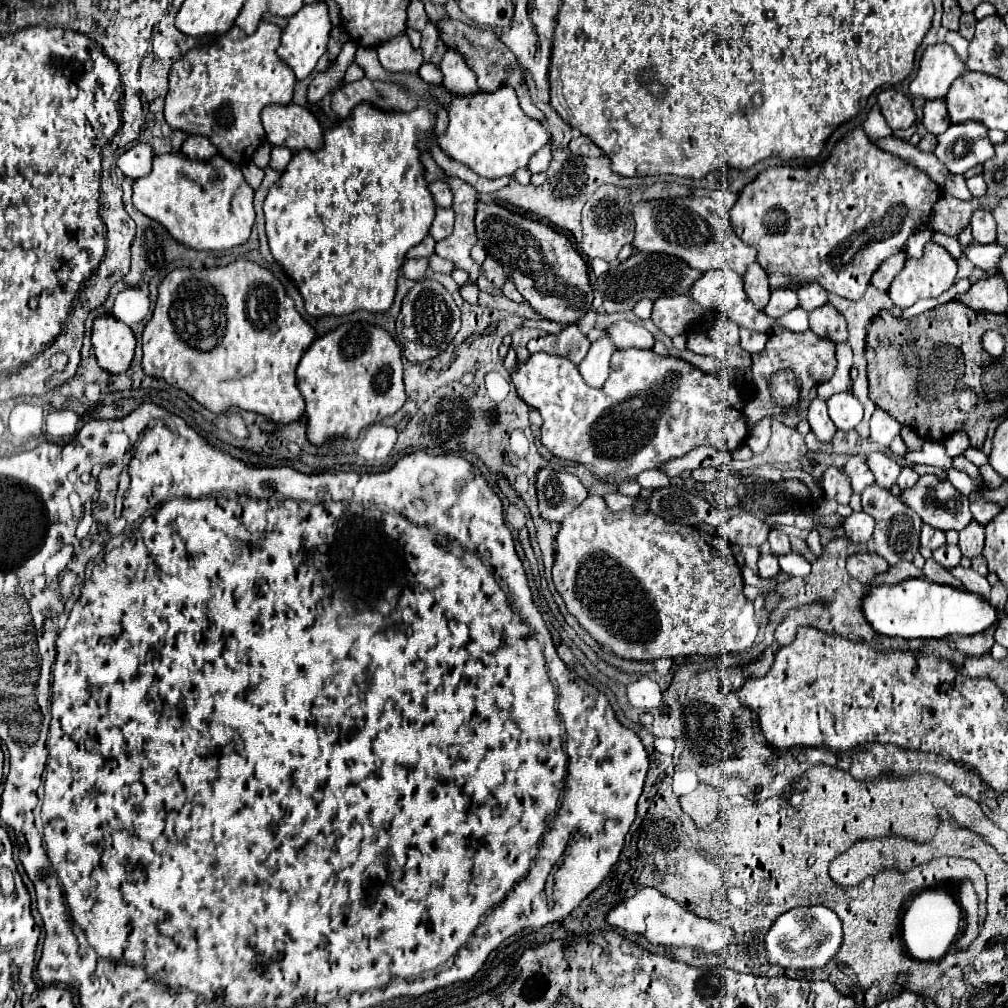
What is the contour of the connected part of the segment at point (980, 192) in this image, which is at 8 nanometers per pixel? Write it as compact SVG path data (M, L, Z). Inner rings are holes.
M981 175L971 177L967 181L967 185L969 185L969 191L973 193L973 197L983 197L987 193L987 183L985 183L985 179Z

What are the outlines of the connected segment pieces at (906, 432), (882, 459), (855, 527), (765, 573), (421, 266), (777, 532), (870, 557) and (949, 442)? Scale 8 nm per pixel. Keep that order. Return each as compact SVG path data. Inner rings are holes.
M903 425L903 429L901 429L901 437L903 437L903 441L905 441L905 445L907 445L907 449L909 451L917 451L917 449L921 449L923 447L923 437L911 427L911 425Z
M871 453L869 457L869 469L873 471L875 479L877 479L877 485L885 487L885 489L891 489L895 483L897 483L897 475L901 473L901 463L893 461L887 453Z
M865 511L861 513L853 513L851 517L845 519L843 529L845 535L853 541L853 543L867 543L873 537L873 527L875 527L875 519L871 515L867 515Z
M773 553L759 557L759 575L763 579L773 579L779 575L779 571L781 571L781 567L779 567L777 557Z
M419 257L419 259L407 259L405 265L403 265L403 275L409 277L409 279L423 279L425 277L425 271L429 267L429 259L427 257Z
M773 529L771 535L769 535L769 545L771 545L771 551L775 555L785 555L791 551L791 545L789 545L789 537L787 533L783 533L781 529Z
M857 553L847 561L849 575L863 583L871 583L877 575L887 573L889 567L891 565L885 563L885 559L881 559L877 553Z
M959 431L959 433L949 435L949 437L945 439L944 445L947 453L951 458L954 458L967 450L967 447L969 447L969 437L967 437L963 431Z

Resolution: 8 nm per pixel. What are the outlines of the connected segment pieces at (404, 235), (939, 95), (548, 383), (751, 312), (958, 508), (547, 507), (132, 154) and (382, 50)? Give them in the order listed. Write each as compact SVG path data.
M361 103L349 119L341 121L337 127L333 127L325 133L325 145L321 151L295 153L293 159L289 161L287 169L279 177L279 181L269 189L265 203L263 203L263 211L265 211L265 227L267 227L271 255L285 269L285 273L297 283L297 287L305 299L305 307L307 307L309 315L345 315L345 313L353 313L359 309L379 313L379 311L387 311L393 305L395 291L397 291L397 277L401 273L405 253L427 235L429 225L433 221L435 203L433 203L433 197L423 179L423 165L419 161L421 151L417 149L417 141L425 137L427 129L433 127L433 123L435 123L435 115L427 113L423 109L415 109L411 113L383 113L375 107L369 107L367 103Z
M935 43L929 45L921 57L919 63L919 73L917 77L911 81L911 95L913 97L923 97L923 99L943 99L949 91L949 87L953 85L955 79L959 79L965 71L965 63L959 59L959 55L953 51L951 45L947 43Z
M619 349L619 351L615 351L613 357L611 357L611 373L609 373L609 379L605 381L605 385L603 385L601 389L585 387L585 381L583 381L581 373L579 373L579 367L577 367L575 363L571 363L569 359L559 357L559 355L549 355L549 353L543 353L543 351L531 353L527 361L517 361L517 367L515 367L515 371L511 373L511 377L513 377L513 383L515 383L515 387L517 387L519 397L521 397L529 407L537 409L539 415L541 415L541 419L543 419L543 423L541 423L541 443L543 443L543 447L547 447L553 455L557 455L557 457L561 457L561 459L569 459L569 461L577 461L577 463L583 463L583 465L591 465L595 477L601 479L601 481L605 481L605 483L613 483L613 485L619 485L619 483L621 483L621 461L627 461L627 463L629 463L629 475L631 475L631 477L637 477L637 475L645 469L645 465L643 465L645 459L641 459L643 453L651 453L651 457L655 457L655 459L653 459L655 467L659 467L659 465L663 465L663 463L667 463L667 461L671 461L671 459L683 457L685 453L689 453L691 449L695 449L695 447L699 447L699 445L711 445L711 447L715 447L715 449L735 451L739 445L743 445L743 441L745 441L745 437L747 437L747 417L745 417L741 411L737 411L735 407L731 407L731 405L725 405L725 407L723 407L723 405L719 403L719 399L717 399L717 395L715 395L715 391L713 391L713 375L699 371L697 367L693 367L693 365L691 365L689 361L685 361L685 359L661 357L661 355L657 355L657 353L653 353L653 351L647 351L647 349Z
M715 269L705 273L693 287L691 287L691 297L695 299L695 303L703 305L705 309L719 309L723 311L727 317L731 317L739 327L749 327L749 329L759 329L759 331L771 331L779 325L769 323L769 317L761 311L757 311L753 307L753 303L749 301L745 289L743 289L743 277L737 275L733 269Z
M921 475L917 487L905 489L901 499L921 515L921 519L941 531L961 531L973 519L969 499L949 481L935 475Z
M551 467L539 471L535 485L539 497L539 513L547 521L563 521L589 495L575 475Z
M137 143L117 159L117 167L131 179L139 179L151 171L155 153L149 143Z
M405 33L389 39L387 43L377 47L379 61L387 71L411 71L415 73L423 63L421 49L413 49L411 41Z

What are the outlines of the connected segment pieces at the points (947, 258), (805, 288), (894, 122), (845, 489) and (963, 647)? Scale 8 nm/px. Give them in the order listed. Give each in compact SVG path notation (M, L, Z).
M927 243L925 255L921 259L907 259L903 271L893 279L889 287L889 297L899 309L907 309L921 299L935 299L945 293L955 283L955 275L957 261L945 251L945 247L941 247L939 243Z
M807 283L807 285L801 285L797 289L797 295L799 295L799 305L805 309L805 311L813 311L821 305L827 303L827 291L821 289L817 283Z
M885 89L879 93L879 103L881 103L881 111L887 119L887 125L895 131L895 129L907 129L913 125L915 121L915 109L913 109L913 101L893 89Z
M829 467L821 477L821 485L829 501L837 501L841 505L849 503L853 489L849 487L849 479L845 479L845 471L841 471L841 467Z
M995 625L989 627L989 631L981 631L981 635L971 635L965 639L955 639L955 645L961 653L971 655L971 657L981 657L985 653L991 651L993 647L993 633L995 633Z

